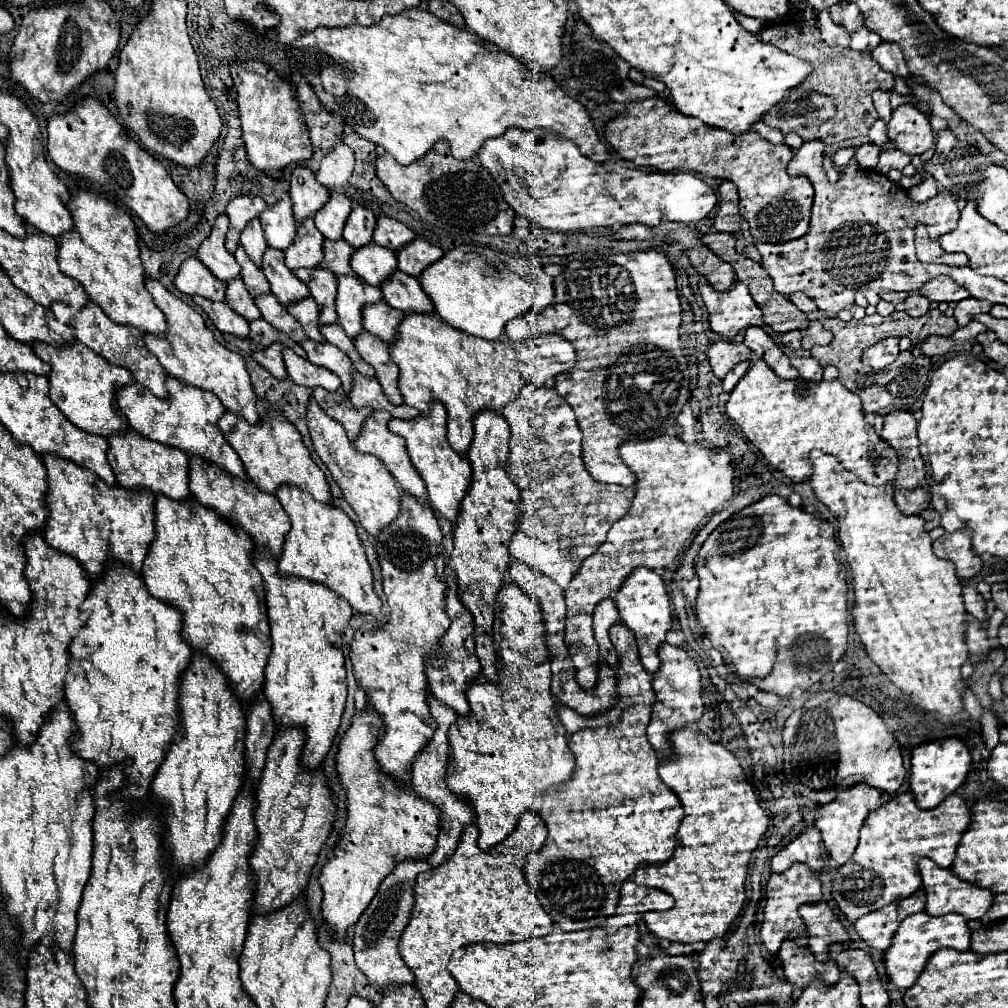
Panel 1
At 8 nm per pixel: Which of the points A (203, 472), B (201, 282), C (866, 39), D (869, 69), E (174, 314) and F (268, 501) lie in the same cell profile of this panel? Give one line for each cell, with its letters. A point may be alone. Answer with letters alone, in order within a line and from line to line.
A F
B
C
D
E

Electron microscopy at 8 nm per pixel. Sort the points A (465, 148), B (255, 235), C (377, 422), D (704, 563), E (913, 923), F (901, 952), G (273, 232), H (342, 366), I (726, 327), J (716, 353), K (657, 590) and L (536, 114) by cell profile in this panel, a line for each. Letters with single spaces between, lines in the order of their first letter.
A L
B
C
D
E F
G
H
I
J
K

